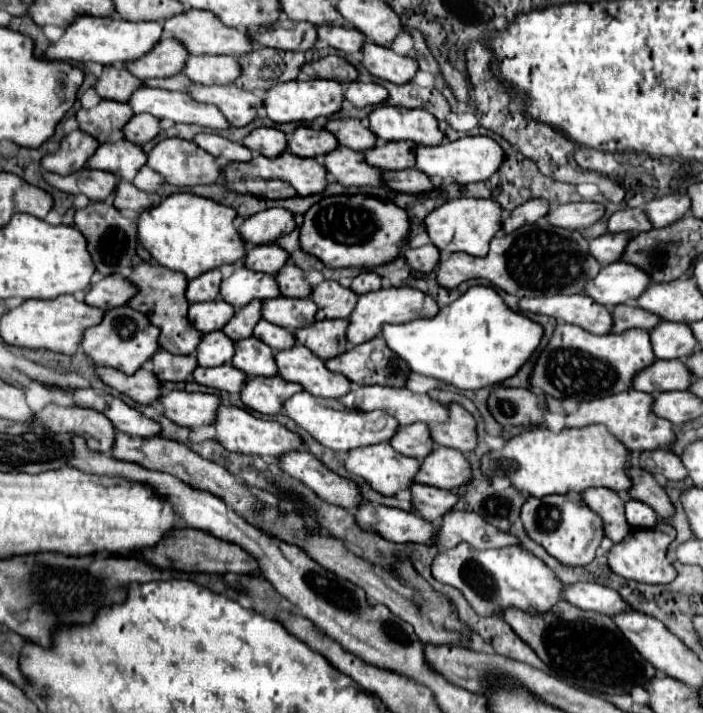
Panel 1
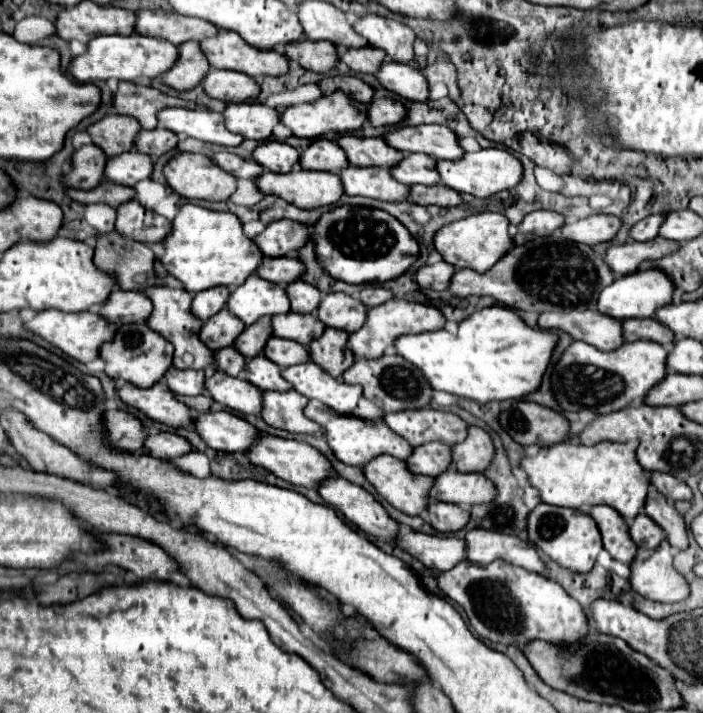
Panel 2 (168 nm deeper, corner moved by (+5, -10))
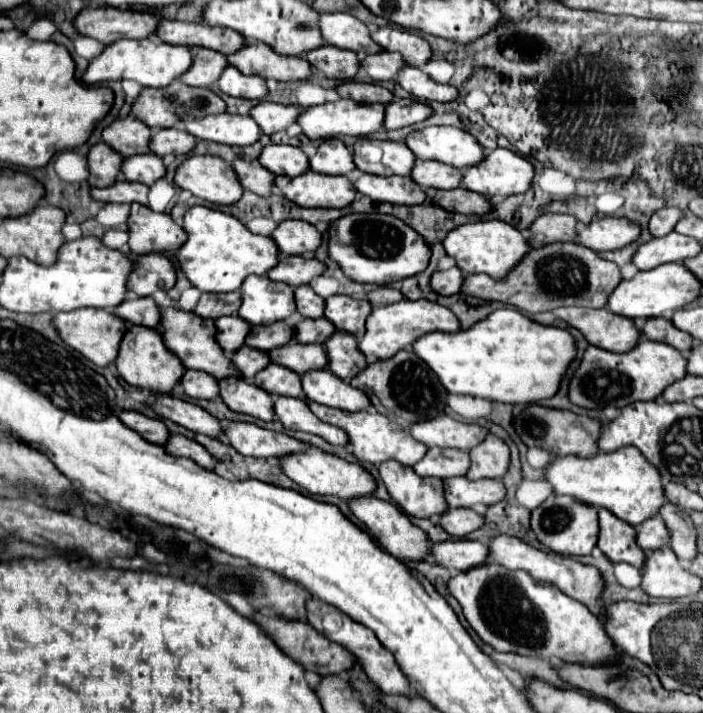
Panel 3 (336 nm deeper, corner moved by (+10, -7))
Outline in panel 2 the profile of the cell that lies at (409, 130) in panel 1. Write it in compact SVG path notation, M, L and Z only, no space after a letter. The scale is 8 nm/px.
M438 124L392 128L384 134L384 142L400 152L434 154L444 160L456 160L464 154L464 150L458 146L456 134Z

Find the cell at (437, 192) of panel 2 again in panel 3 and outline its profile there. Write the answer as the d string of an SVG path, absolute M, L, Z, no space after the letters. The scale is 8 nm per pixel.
M451 189L451 191L431 191L431 201L447 211L457 211L465 215L487 215L491 211L491 203L469 189Z

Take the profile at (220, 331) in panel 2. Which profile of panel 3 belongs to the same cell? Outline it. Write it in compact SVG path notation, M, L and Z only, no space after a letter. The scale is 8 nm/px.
M237 315L221 317L215 321L215 325L217 325L217 343L223 347L225 355L233 355L233 351L241 349L245 345L245 335L249 335L251 331L251 325Z

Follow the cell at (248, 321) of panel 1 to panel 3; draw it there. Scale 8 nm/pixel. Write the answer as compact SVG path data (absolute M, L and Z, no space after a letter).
M277 321L271 325L257 325L247 335L245 343L249 347L257 347L263 351L271 351L273 347L281 347L293 339L293 325L287 321Z

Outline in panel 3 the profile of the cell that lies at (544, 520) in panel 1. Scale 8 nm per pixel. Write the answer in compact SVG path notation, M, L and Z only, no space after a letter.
M551 495L545 503L541 503L537 509L531 511L531 529L547 549L559 555L567 555L567 557L591 555L593 547L597 545L597 535L599 535L597 509L573 497Z

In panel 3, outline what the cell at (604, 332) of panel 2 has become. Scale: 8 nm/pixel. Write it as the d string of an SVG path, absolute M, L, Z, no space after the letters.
M559 307L553 311L559 319L579 329L591 345L623 353L639 343L641 331L633 319L615 315L607 309L585 309L585 307Z

